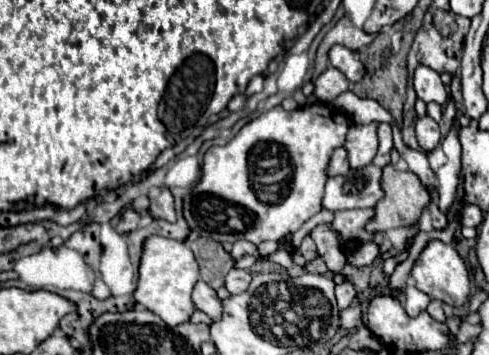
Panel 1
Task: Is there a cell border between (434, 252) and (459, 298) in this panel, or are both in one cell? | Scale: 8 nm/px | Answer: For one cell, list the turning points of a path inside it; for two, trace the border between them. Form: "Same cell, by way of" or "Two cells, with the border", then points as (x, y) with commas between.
Same cell, by way of (454, 284)

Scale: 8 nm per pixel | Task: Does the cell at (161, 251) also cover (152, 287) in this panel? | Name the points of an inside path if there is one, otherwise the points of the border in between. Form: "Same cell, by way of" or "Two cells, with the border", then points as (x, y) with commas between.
Same cell, by way of (158, 269)

